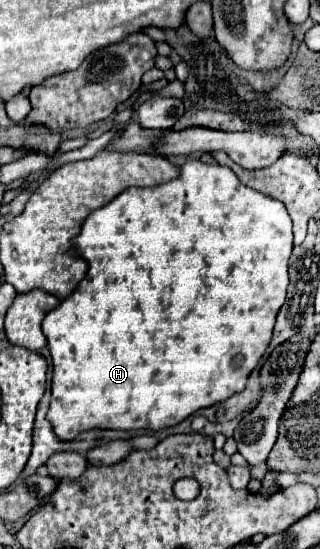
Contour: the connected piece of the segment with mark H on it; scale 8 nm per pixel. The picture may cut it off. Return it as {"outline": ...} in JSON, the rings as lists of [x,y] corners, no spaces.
{"outline":[[[197,159],[187,161],[181,167],[181,175],[169,183],[157,187],[131,187],[117,195],[113,201],[97,209],[83,223],[81,235],[73,241],[79,255],[89,263],[89,271],[79,287],[63,299],[53,311],[43,319],[43,333],[47,337],[47,347],[53,357],[53,397],[47,413],[55,435],[61,441],[73,441],[81,431],[87,429],[165,429],[181,423],[195,411],[221,403],[235,393],[243,391],[251,371],[257,367],[261,355],[265,353],[271,333],[275,327],[275,317],[285,303],[289,285],[289,257],[293,251],[291,217],[285,205],[273,197],[267,197],[247,185],[243,185],[229,167],[205,165]]]}

